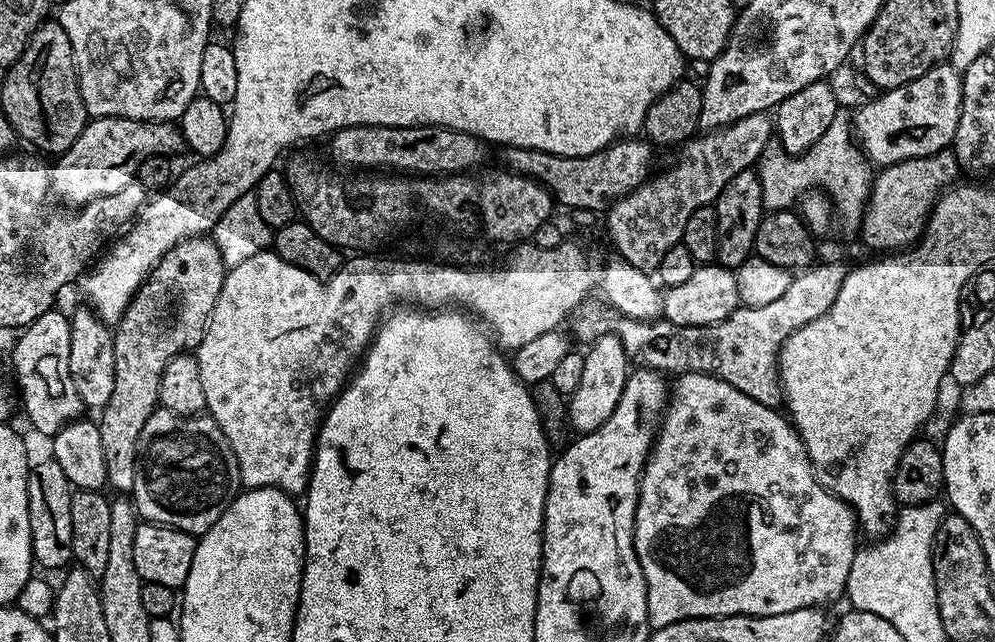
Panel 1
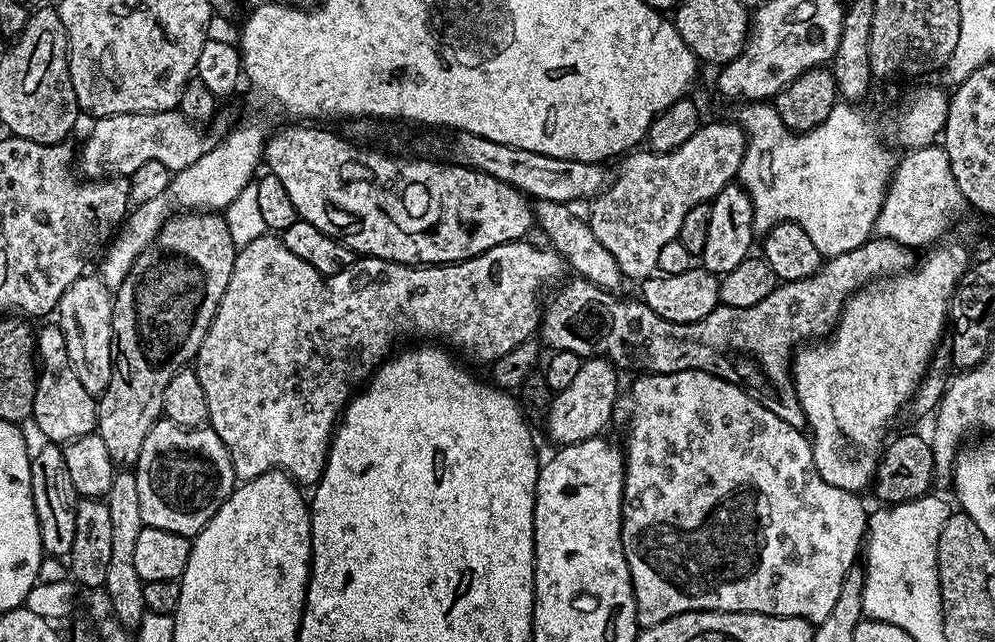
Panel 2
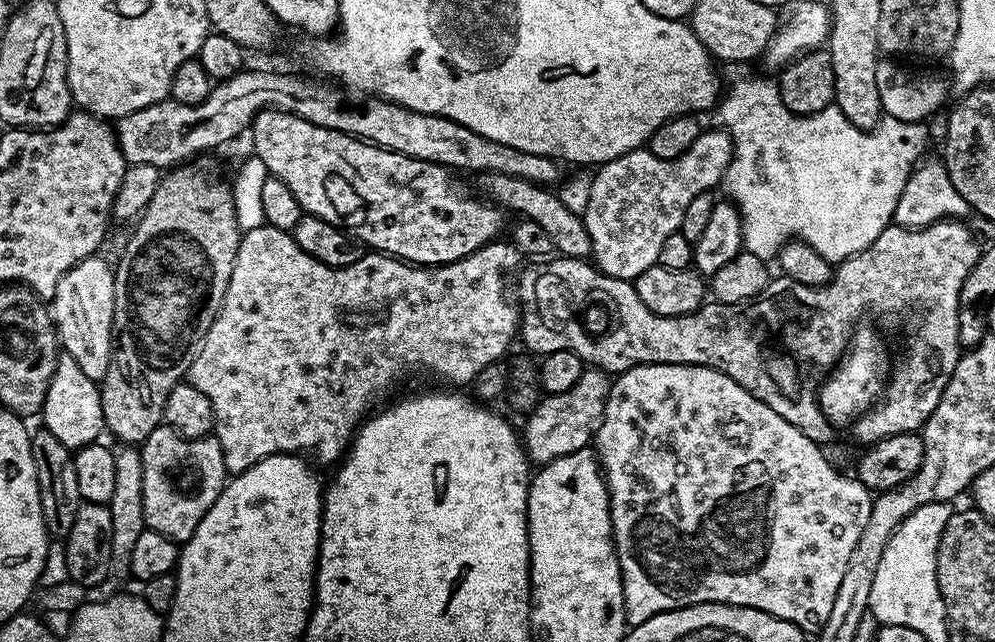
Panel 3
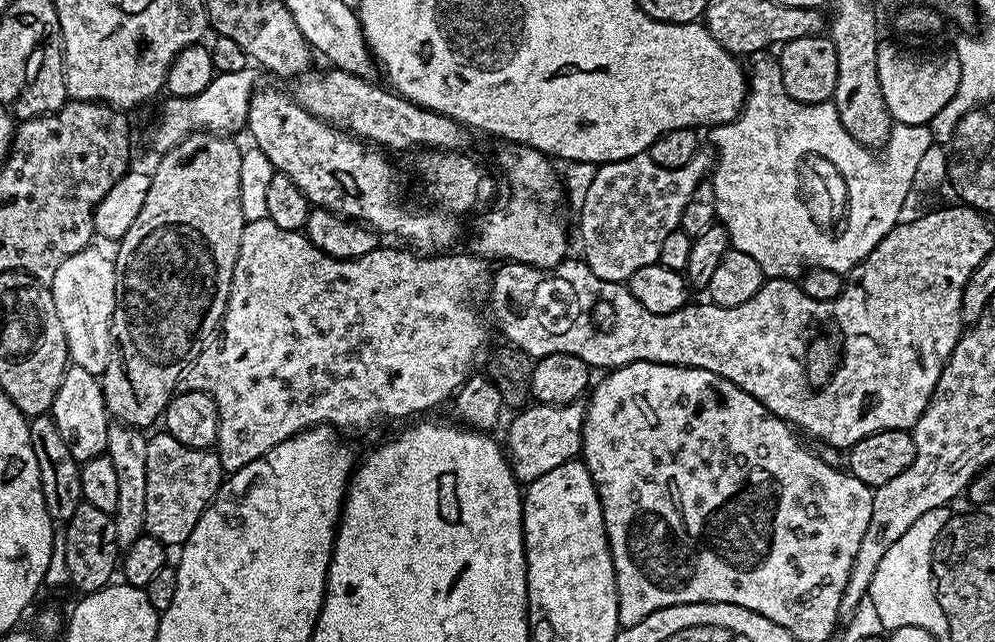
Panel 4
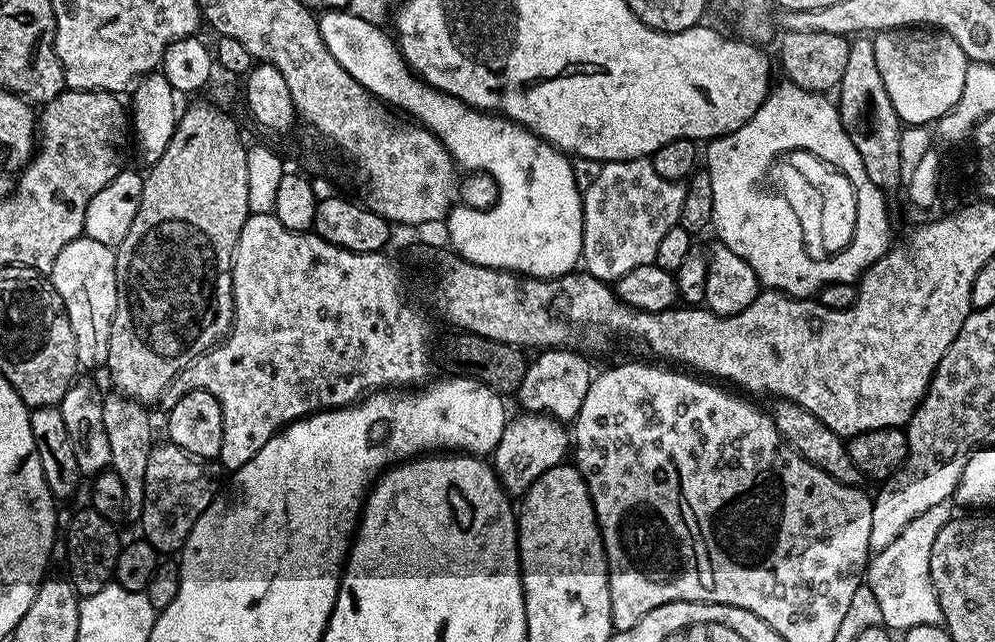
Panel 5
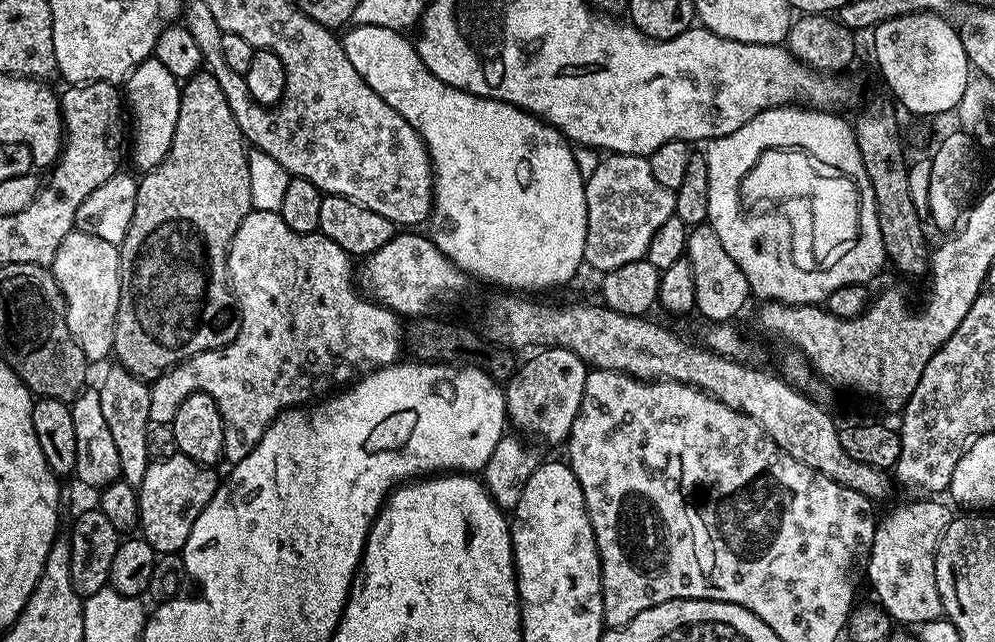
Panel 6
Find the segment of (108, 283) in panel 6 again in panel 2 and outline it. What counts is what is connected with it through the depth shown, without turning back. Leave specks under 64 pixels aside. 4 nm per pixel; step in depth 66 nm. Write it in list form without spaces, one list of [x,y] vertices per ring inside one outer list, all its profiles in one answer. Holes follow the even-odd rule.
[[[96,274],[79,276],[69,286],[66,294],[62,294],[58,309],[58,327],[66,338],[66,354],[70,358],[70,366],[74,374],[78,374],[78,382],[82,382],[89,394],[100,397],[110,386],[112,377],[112,302],[114,296],[104,281]]]

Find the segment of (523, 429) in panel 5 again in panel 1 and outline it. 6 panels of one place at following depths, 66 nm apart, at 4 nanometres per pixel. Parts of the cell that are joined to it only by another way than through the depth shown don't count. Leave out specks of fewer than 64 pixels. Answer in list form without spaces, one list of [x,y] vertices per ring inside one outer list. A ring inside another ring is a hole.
[[[599,336],[591,341],[590,347],[584,352],[584,365],[582,366],[582,379],[566,400],[566,420],[577,429],[577,433],[593,432],[602,426],[614,414],[618,402],[622,398],[622,390],[626,386],[630,375],[630,361],[622,342],[617,336]]]

